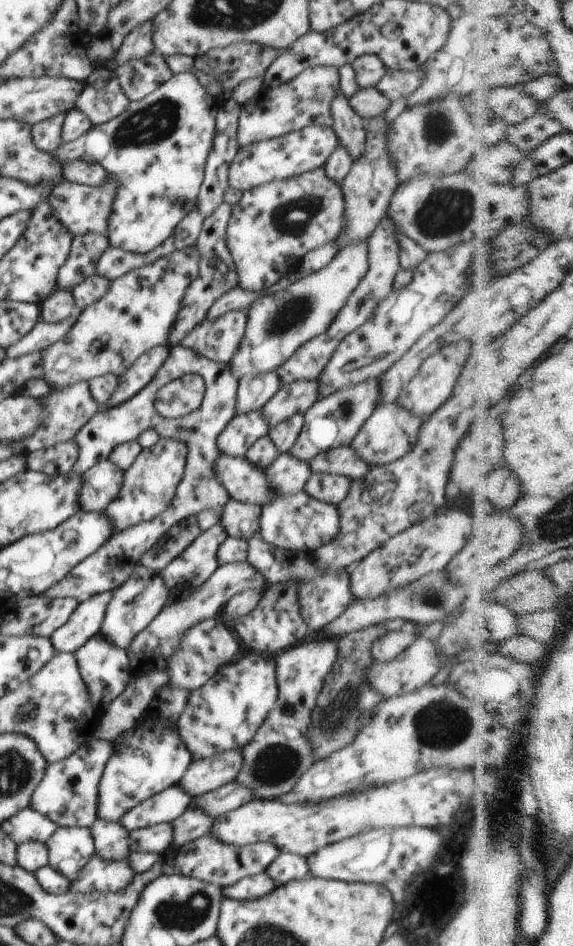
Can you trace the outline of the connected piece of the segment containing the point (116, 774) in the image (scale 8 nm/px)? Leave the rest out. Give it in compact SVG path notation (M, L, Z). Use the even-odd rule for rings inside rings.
M152 720L152 740L150 722L138 724L132 732L126 732L114 740L114 756L110 756L110 762L106 764L98 784L96 818L106 822L119 822L138 803L178 784L192 761L192 754L168 720Z

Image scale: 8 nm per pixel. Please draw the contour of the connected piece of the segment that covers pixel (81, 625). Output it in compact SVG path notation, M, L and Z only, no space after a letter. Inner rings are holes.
M112 592L92 595L76 606L72 616L50 636L50 642L56 652L72 654L84 646L92 636L101 632L101 626L106 618L106 608L112 600Z

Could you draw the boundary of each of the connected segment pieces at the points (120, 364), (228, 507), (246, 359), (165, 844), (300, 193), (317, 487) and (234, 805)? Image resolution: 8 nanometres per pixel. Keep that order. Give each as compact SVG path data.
M190 245L188 248L172 252L170 256L156 260L150 266L142 266L123 274L120 278L115 278L108 292L102 296L102 300L81 311L74 326L58 342L42 351L42 378L50 384L51 392L72 386L73 383L89 383L103 374L122 376L143 352L165 346L168 342L168 334L173 330L176 316L180 312L182 298L198 276L200 270L198 264L200 264L200 254L196 246Z
M230 499L222 510L220 526L229 537L247 540L259 532L262 506Z
M354 242L339 250L326 268L293 282L286 290L258 298L247 312L244 338L229 362L232 372L240 379L278 370L302 344L326 332L368 268L368 242Z
M170 824L134 829L128 834L128 848L131 852L164 853L172 846L174 828Z
M324 167L300 176L273 180L242 192L242 198L232 204L232 212L226 226L226 246L236 266L237 285L246 292L262 293L276 284L288 272L298 269L308 252L333 242L346 226L344 192L341 184L330 180Z
M312 473L304 485L304 491L320 502L334 505L340 504L346 498L350 484L351 479L345 476Z
M232 781L206 794L195 796L192 798L188 809L202 808L202 812L206 812L206 814L216 818L216 816L240 808L242 804L254 799L254 792L250 788Z

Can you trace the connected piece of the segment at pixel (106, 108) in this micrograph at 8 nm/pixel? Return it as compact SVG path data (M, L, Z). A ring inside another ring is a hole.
M96 68L83 82L84 90L74 107L86 114L94 126L116 118L128 108L131 100L113 70Z

